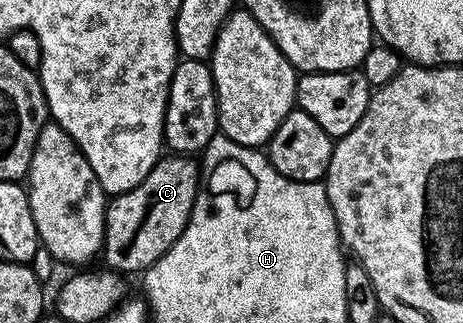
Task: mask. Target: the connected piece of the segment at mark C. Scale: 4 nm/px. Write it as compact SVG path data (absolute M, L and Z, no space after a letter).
M163 155L148 175L137 185L119 196L112 196L106 206L101 257L106 268L124 275L142 274L185 231L191 208L199 193L201 165L191 155Z

